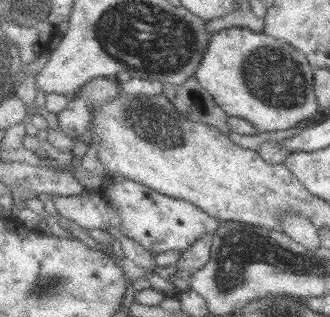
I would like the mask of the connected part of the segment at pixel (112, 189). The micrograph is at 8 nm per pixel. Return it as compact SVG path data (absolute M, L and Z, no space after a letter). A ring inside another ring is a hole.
M112 178L113 183L102 196L107 199L118 212L120 224L117 228L123 236L138 242L145 250L152 253L167 252L167 250L185 251L202 234L213 234L218 227L218 220L199 210L197 206L178 198L171 198L151 190L144 183L127 179Z

